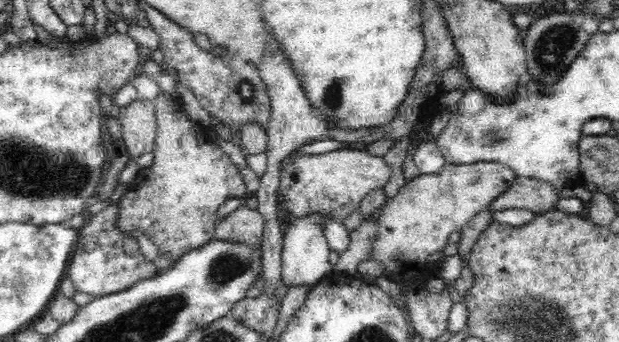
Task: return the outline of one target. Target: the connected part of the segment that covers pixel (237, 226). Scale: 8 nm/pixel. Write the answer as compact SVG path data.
M244 205L216 224L215 239L232 244L249 244L251 249L262 252L264 224L265 219L257 210Z

